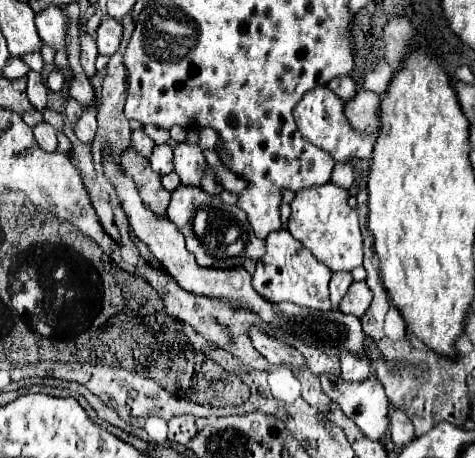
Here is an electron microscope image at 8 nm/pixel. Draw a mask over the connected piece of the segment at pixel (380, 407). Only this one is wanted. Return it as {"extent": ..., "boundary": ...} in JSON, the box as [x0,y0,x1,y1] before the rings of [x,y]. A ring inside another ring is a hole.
{"extent":[321,376,391,442],"boundary":[[[321,376],[321,386],[323,386],[323,392],[341,406],[345,416],[351,418],[369,440],[379,442],[385,438],[385,434],[389,430],[389,406],[391,404],[387,400],[383,384],[375,376],[371,376],[367,382],[361,382],[361,384],[345,384],[343,378]]]}

